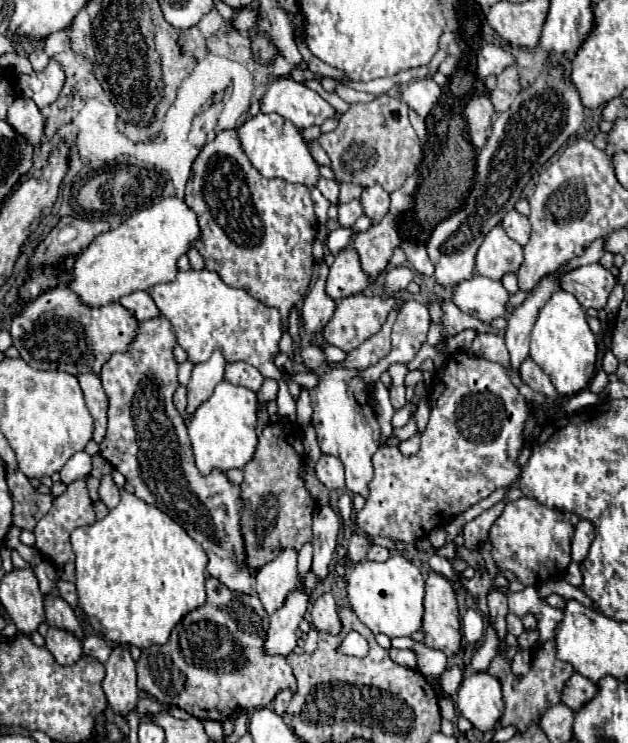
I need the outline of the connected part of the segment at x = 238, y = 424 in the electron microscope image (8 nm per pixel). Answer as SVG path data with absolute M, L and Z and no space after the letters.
M221 381L213 395L195 411L189 423L189 439L195 455L195 465L201 475L211 473L213 469L221 469L227 473L229 469L243 469L249 463L257 449L257 395L251 389L241 385L231 385L229 381Z

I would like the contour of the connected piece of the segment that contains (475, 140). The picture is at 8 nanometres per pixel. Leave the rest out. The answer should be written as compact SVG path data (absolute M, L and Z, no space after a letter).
M487 95L473 97L469 101L467 109L465 109L465 119L469 123L471 143L475 145L477 151L481 151L485 147L485 143L487 143L493 115L495 115L495 111L493 111L493 105L491 105L491 101L489 101Z

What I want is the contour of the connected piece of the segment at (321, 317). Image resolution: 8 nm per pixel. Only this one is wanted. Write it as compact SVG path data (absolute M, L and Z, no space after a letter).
M321 263L319 265L319 279L313 285L313 289L309 289L309 293L305 295L305 301L303 301L301 319L303 319L307 333L321 331L325 327L325 323L333 317L335 301L329 299L329 295L325 293L327 273L329 273L329 267L325 263Z

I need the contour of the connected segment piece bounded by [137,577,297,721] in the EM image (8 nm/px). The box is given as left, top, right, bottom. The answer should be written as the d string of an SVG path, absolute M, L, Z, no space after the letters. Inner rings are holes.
M207 577L205 589L207 589L205 603L195 611L187 613L177 623L165 645L153 645L143 649L141 659L137 661L139 689L153 695L159 703L173 703L179 709L185 709L189 715L201 721L205 719L225 721L239 707L249 711L267 707L279 691L283 689L295 691L297 681L285 657L269 657L263 653L263 641L269 629L269 615L261 607L257 595L237 595L237 591L229 591L223 583L217 583L217 579L213 577ZM179 677L185 677L181 691L179 691Z

